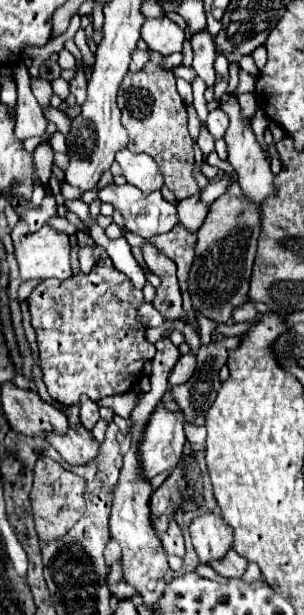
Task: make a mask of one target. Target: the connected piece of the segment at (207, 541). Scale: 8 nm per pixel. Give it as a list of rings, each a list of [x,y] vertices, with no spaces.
[[[204,512],[196,516],[190,524],[190,534],[200,564],[222,558],[226,550],[232,548],[232,528],[218,512]]]

